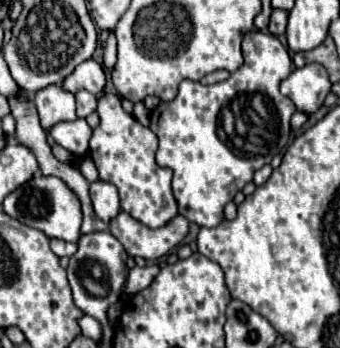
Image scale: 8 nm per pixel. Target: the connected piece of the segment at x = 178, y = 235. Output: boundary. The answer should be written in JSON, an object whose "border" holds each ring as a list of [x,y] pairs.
{"border":[[[122,211],[116,219],[110,221],[108,229],[124,245],[128,255],[150,261],[168,255],[184,239],[184,235],[188,233],[188,221],[178,215],[166,227],[148,229]]]}

